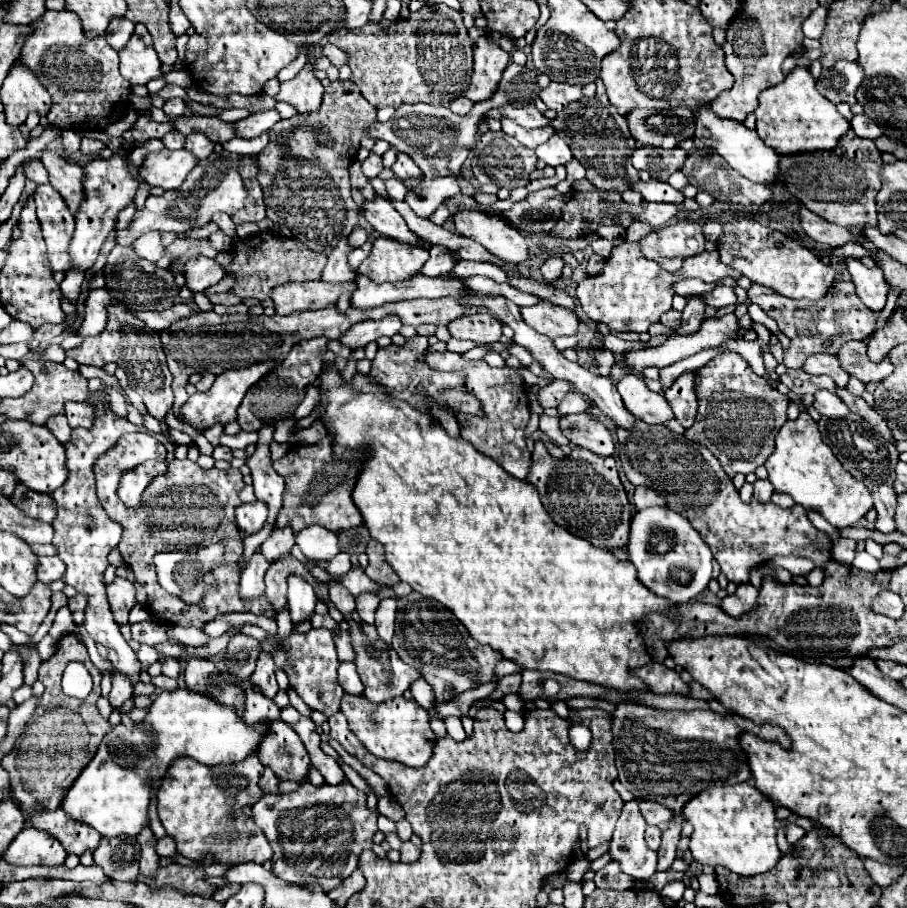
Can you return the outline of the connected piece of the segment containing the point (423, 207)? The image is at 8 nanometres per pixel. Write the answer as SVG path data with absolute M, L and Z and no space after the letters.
M444 176L444 178L434 178L428 188L424 188L418 196L418 192L408 192L406 194L406 204L412 208L412 212L420 218L430 218L430 214L448 198L460 192L458 180L454 176Z

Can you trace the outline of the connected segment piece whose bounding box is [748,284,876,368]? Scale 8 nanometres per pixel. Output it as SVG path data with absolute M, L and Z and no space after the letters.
M752 284L748 290L748 298L758 304L770 318L776 320L778 330L790 338L790 346L784 352L784 364L786 368L802 368L804 360L810 354L828 352L838 354L838 348L846 344L848 340L864 340L876 326L876 312L868 310L862 300L858 300L856 294L826 294L818 302L806 302L806 300L790 300L772 288Z

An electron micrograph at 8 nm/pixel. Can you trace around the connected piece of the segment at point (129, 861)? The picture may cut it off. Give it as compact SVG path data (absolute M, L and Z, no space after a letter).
M132 836L102 838L94 850L94 864L98 864L110 878L130 882L138 876L140 844Z

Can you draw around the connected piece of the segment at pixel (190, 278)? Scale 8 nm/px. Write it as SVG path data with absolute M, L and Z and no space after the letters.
M196 256L186 260L182 264L182 274L186 276L186 284L192 292L202 292L224 278L222 266L214 258L206 256Z

